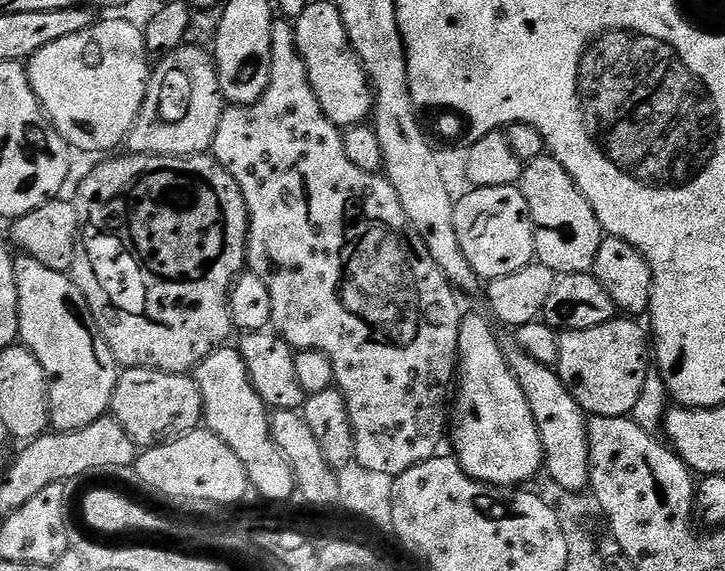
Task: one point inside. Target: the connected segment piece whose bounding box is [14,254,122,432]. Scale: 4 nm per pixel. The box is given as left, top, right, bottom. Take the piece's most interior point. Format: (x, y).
(56, 323)

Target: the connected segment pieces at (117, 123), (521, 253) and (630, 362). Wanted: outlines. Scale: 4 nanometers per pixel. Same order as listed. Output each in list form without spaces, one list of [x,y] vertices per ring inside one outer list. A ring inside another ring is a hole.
[[[121,18],[103,20],[78,34],[70,34],[70,38],[58,38],[58,42],[42,46],[42,50],[35,52],[27,61],[26,67],[34,94],[65,142],[73,149],[108,154],[116,150],[111,148],[119,144],[121,147],[127,141],[128,132],[142,110],[150,79],[150,55],[144,47],[144,33],[140,26]]]
[[[494,186],[493,188],[472,188],[464,197],[456,200],[454,210],[454,230],[458,230],[458,246],[466,254],[466,262],[474,266],[481,281],[502,278],[514,274],[533,263],[536,254],[536,228],[532,225],[530,206],[526,206],[523,191],[516,186]]]
[[[617,318],[590,330],[560,336],[560,353],[554,366],[585,413],[592,416],[628,416],[642,394],[650,370],[650,336],[632,318]]]

